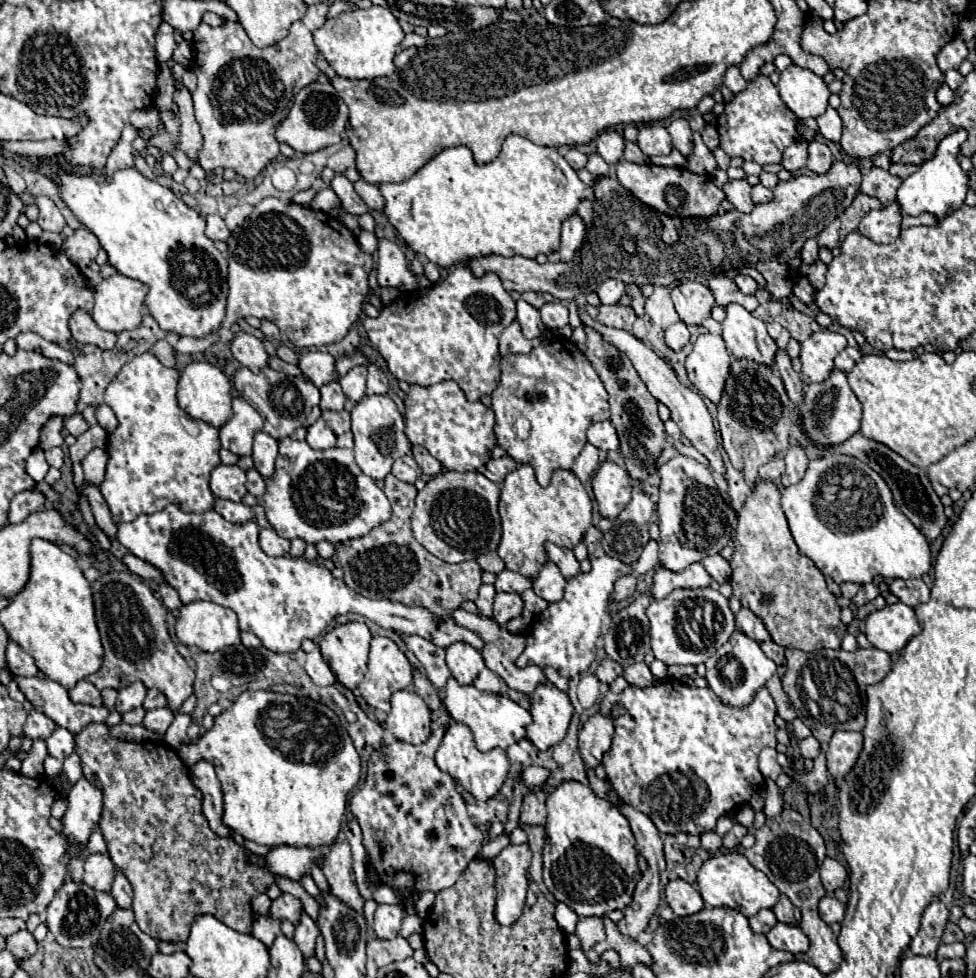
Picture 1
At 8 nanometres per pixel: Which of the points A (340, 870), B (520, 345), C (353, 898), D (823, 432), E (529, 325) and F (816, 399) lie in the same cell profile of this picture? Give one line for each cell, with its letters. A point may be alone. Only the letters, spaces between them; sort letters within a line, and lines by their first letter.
A C
B
D F
E

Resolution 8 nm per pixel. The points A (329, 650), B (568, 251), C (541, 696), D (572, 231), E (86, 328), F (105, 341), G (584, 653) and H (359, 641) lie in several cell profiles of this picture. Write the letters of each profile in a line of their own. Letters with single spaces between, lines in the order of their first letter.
A H
B D
C
E F
G

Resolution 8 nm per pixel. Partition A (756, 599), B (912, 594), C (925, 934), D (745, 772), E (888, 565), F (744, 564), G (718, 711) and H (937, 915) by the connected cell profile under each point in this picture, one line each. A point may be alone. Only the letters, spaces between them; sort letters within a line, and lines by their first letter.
A F
B
C H
D G
E

